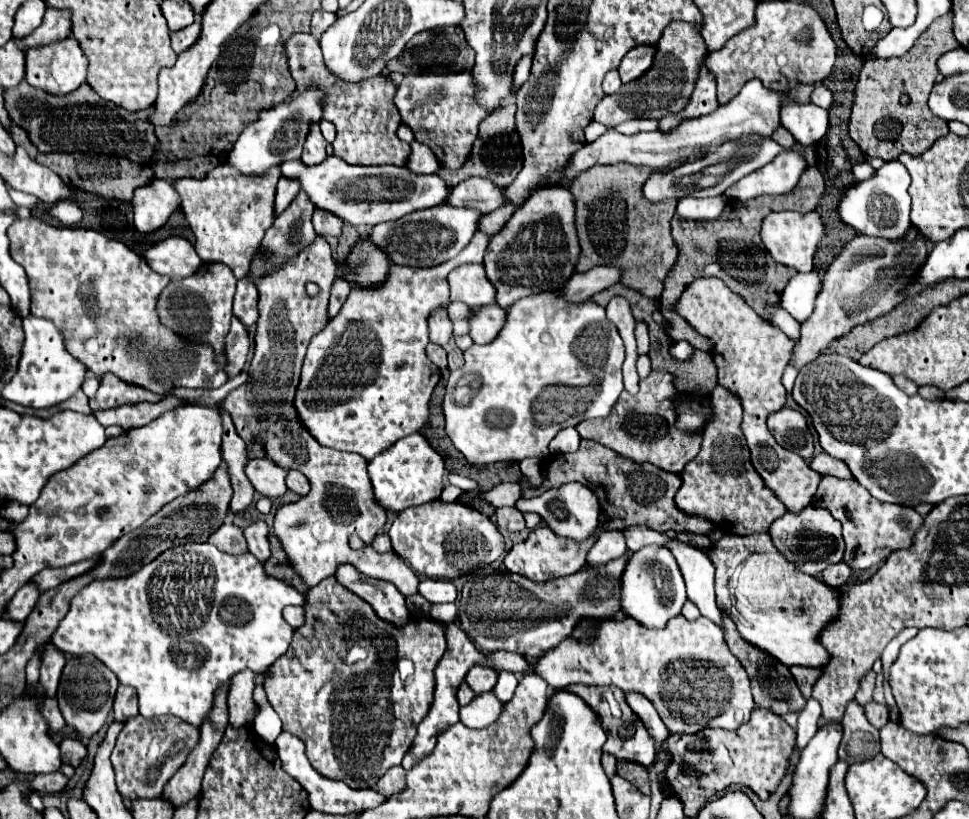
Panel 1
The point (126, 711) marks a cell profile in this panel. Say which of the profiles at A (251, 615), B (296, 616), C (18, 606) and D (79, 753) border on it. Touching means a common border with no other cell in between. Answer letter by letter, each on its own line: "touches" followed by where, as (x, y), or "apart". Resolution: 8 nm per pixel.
A: touches (136, 694)
B: apart
C: apart
D: apart

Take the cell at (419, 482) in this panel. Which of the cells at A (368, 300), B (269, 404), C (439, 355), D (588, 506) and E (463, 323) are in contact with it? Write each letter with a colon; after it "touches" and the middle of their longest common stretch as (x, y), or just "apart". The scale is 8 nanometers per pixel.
A: touches (391, 445)
B: touches (372, 489)
C: apart
D: apart
E: apart

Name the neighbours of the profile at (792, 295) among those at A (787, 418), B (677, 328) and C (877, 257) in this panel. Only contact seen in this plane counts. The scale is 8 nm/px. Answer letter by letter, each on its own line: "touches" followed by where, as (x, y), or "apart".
A: apart
B: touches (785, 287)
C: touches (815, 299)

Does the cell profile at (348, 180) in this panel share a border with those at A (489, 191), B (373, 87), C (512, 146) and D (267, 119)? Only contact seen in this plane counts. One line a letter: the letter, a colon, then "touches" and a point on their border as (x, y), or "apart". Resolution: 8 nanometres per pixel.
A: touches (447, 195)
B: touches (368, 165)
C: touches (443, 180)
D: touches (289, 160)

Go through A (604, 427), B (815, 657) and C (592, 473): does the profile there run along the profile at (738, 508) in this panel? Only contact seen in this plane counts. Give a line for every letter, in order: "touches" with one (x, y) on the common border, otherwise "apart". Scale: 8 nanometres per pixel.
A: touches (695, 455)
B: touches (745, 534)
C: touches (686, 512)

